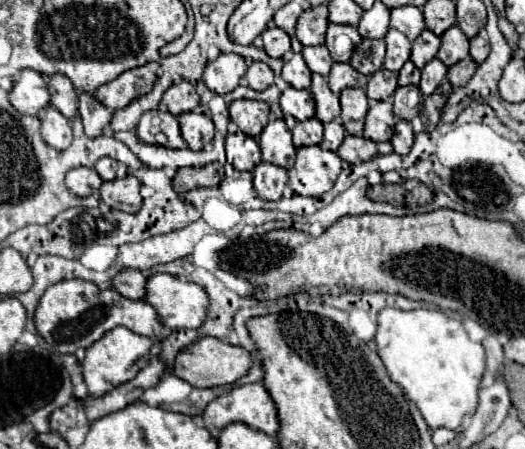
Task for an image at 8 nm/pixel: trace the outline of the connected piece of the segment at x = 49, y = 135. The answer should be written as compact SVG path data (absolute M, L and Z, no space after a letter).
M48 105L40 113L40 119L42 119L42 139L48 145L52 145L58 151L70 147L70 143L72 143L72 123L70 123L68 117L64 117L58 109Z

